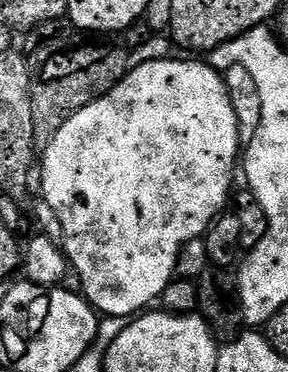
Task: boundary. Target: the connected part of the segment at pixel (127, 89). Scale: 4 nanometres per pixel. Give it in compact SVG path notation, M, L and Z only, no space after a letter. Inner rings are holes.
M169 57L166 59L155 59L149 63L138 63L135 64L129 70L128 74L124 76L124 80L118 84L117 87L111 91L108 95L103 95L101 99L95 99L90 105L86 105L80 111L74 112L70 117L70 121L66 121L66 125L62 125L62 129L58 129L58 133L53 137L51 141L43 148L42 151L42 163L44 159L44 176L40 179L40 187L44 190L42 195L43 202L50 205L50 209L54 209L54 213L58 213L58 221L62 221L62 229L64 230L64 242L62 244L62 250L67 256L67 262L70 264L71 270L76 270L76 275L80 278L82 288L82 294L93 307L96 308L97 312L101 316L116 316L116 315L129 315L135 316L137 313L143 312L151 303L155 304L159 300L160 294L166 289L166 285L171 283L174 276L176 275L176 262L180 256L180 251L190 241L201 238L207 232L208 228L220 218L222 212L225 210L224 207L227 203L230 203L230 196L233 194L232 191L232 174L238 171L238 157L236 161L236 154L238 156L242 151L242 144L240 141L240 126L238 125L238 117L234 117L234 105L230 101L230 93L226 89L224 84L224 76L221 72L216 71L213 67L209 67L207 62L200 61L195 63L195 58L184 57L188 59L175 59L175 57Z

